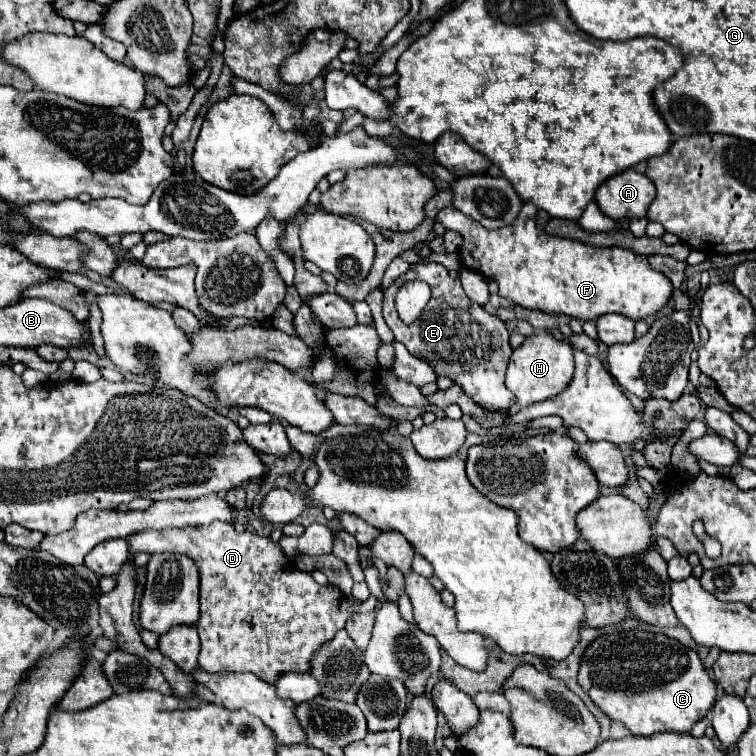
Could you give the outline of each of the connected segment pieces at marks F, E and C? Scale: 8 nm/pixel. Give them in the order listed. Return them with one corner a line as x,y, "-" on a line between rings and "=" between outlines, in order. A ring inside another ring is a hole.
524,203
518,217
500,229
484,229
456,207
446,207
436,217
446,229
458,231
464,241
458,251
462,267
498,283
498,295
526,309
562,313
596,321
608,313
620,313
634,321
658,313
674,287
668,277
654,271
646,257
622,247
592,247
576,239
548,235
536,225
536,207
=
430,263
430,265
412,265
402,277
398,277
388,289
384,289
384,321
386,325
390,327
390,331
394,333
394,339
400,341
402,345
406,345
406,349
414,355
414,357
420,357
422,361
426,361
430,367
434,367
436,375
438,377
450,377
456,385
460,385
464,389
464,393
474,399
478,405
482,405
484,409
490,409
490,411
504,411
504,409
510,409
512,401
516,401
512,397
512,393
506,389
504,385
504,373
506,373
506,365
508,365
508,357
512,353
510,349
510,331
506,329
506,325
498,319
498,315
492,315
488,313
484,307
472,303
464,289
462,289
462,283
456,275
450,275
448,269
444,269
444,265
440,263
-
410,281
424,281
430,285
432,289
432,299
430,303
426,305
426,309
422,311
422,315
406,325
402,323
402,319
398,317
398,311
396,311
396,305
394,305
394,299
396,299
396,293
402,285
410,283
=
614,631
596,637
580,659
578,685
590,695
590,699
612,719
620,721
632,735
654,735
660,731
690,733
692,725
702,719
716,701
716,685
702,667
698,653
682,643
648,631

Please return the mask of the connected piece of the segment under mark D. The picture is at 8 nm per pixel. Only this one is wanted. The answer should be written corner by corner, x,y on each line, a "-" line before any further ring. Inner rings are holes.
212,521
206,527
184,527
164,531
140,531
126,539
132,553
184,553
190,555
200,567
200,619
196,623
200,635
200,667
208,673
242,673
250,671
266,683
276,681
280,673
296,671
304,673
310,667
312,653
320,643
332,639
340,631
346,619
352,615
352,607
344,599
342,591
334,585
318,585
310,573
298,571
288,561
278,543
268,535
254,531
236,533
232,523

